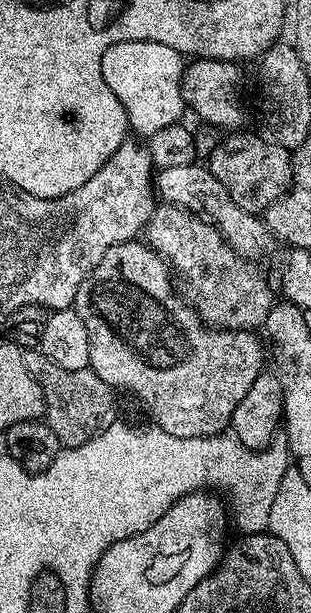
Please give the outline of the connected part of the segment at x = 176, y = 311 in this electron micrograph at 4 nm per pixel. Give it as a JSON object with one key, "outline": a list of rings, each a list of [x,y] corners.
{"outline":[[[140,240],[124,241],[115,247],[111,247],[107,251],[107,255],[103,255],[103,259],[99,259],[97,266],[89,272],[87,279],[83,279],[71,308],[74,313],[79,315],[79,319],[83,319],[83,323],[87,327],[87,335],[91,343],[89,368],[92,369],[95,375],[99,375],[99,379],[103,379],[103,383],[107,383],[115,391],[126,389],[127,392],[134,393],[145,404],[146,411],[153,416],[152,424],[158,429],[167,431],[167,435],[216,437],[224,434],[224,429],[228,430],[230,428],[235,407],[239,407],[239,403],[243,400],[243,395],[247,395],[247,391],[251,391],[251,383],[255,383],[255,379],[266,368],[267,349],[263,341],[263,346],[261,346],[261,341],[256,337],[258,335],[256,332],[247,329],[218,329],[210,327],[199,316],[196,308],[189,306],[188,309],[177,298],[177,293],[173,290],[173,280],[175,281],[175,277],[171,272],[171,266],[161,254],[154,251],[154,249],[150,249],[148,244],[142,243]]]}

